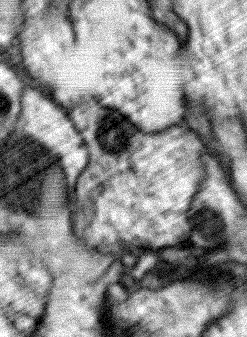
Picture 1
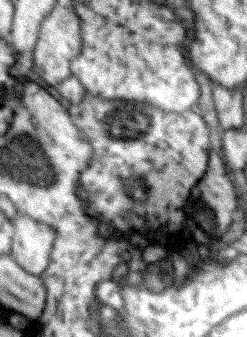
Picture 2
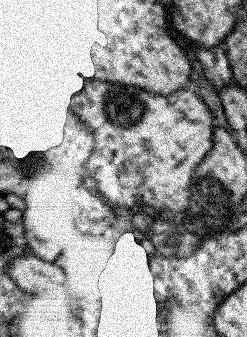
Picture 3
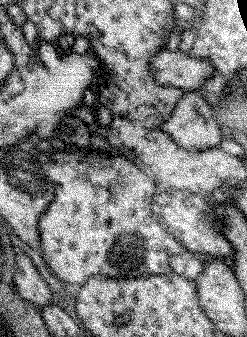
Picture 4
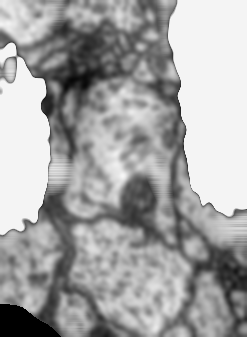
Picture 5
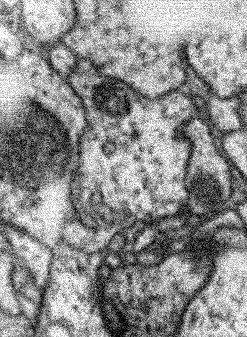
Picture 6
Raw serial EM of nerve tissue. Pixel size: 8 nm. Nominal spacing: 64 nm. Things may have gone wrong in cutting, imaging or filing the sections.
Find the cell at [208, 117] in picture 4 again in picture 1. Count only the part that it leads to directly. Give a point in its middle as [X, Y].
[32, 269]

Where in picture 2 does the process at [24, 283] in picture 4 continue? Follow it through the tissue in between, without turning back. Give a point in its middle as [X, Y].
[238, 148]

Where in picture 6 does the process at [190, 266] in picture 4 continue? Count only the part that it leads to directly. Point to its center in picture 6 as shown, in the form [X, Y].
[61, 59]

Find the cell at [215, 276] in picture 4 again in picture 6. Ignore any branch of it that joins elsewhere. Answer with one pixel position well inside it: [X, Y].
[48, 8]

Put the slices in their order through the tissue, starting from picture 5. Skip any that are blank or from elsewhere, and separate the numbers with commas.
5, 6, 1, 2, 3, 4

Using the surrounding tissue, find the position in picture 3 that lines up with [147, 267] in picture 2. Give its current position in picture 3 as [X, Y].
[155, 241]

